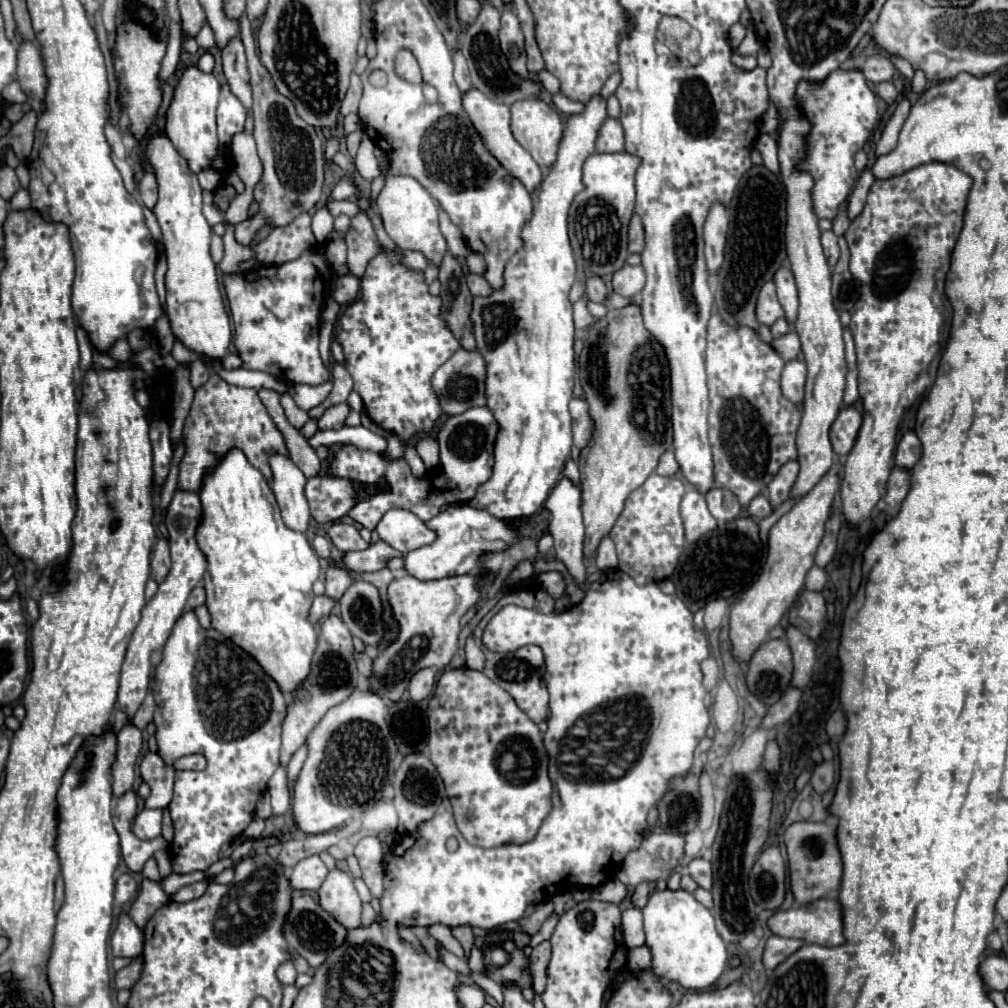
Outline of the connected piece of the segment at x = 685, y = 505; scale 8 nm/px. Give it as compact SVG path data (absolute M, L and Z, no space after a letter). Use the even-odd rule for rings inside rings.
M688 488L682 504L680 504L682 520L684 520L684 530L686 530L686 540L694 542L706 532L716 528L716 520L708 512L708 506L704 502L704 494L700 494L696 488Z

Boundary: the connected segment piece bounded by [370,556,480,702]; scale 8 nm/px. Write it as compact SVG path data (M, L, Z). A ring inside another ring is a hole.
M396 556L388 562L388 568L394 579L388 586L388 602L392 606L394 618L400 626L396 640L386 646L378 658L372 662L372 676L370 676L370 692L388 698L390 702L398 702L408 688L410 678L416 670L422 668L446 668L458 650L458 634L460 634L460 618L462 614L478 602L478 576L452 576L442 580L428 580L420 582L412 578L404 570L402 556Z

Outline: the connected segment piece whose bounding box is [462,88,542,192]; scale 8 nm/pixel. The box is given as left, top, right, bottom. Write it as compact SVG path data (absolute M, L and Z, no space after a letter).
M470 88L462 94L462 102L464 102L464 110L468 112L474 128L478 130L478 134L484 138L484 146L488 146L490 154L498 158L498 162L516 178L520 178L520 182L524 182L526 190L532 192L540 182L542 182L542 172L540 166L534 162L534 158L514 140L512 132L510 132L510 108L506 104L498 104L494 100L490 100L486 94L482 94L478 88Z

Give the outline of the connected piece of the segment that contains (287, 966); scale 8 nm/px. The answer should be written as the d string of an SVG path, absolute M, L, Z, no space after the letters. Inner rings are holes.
M284 962L284 964L276 970L276 978L280 980L280 984L282 984L282 986L294 984L294 980L296 980L296 970L294 970L294 964L292 964L292 962Z

